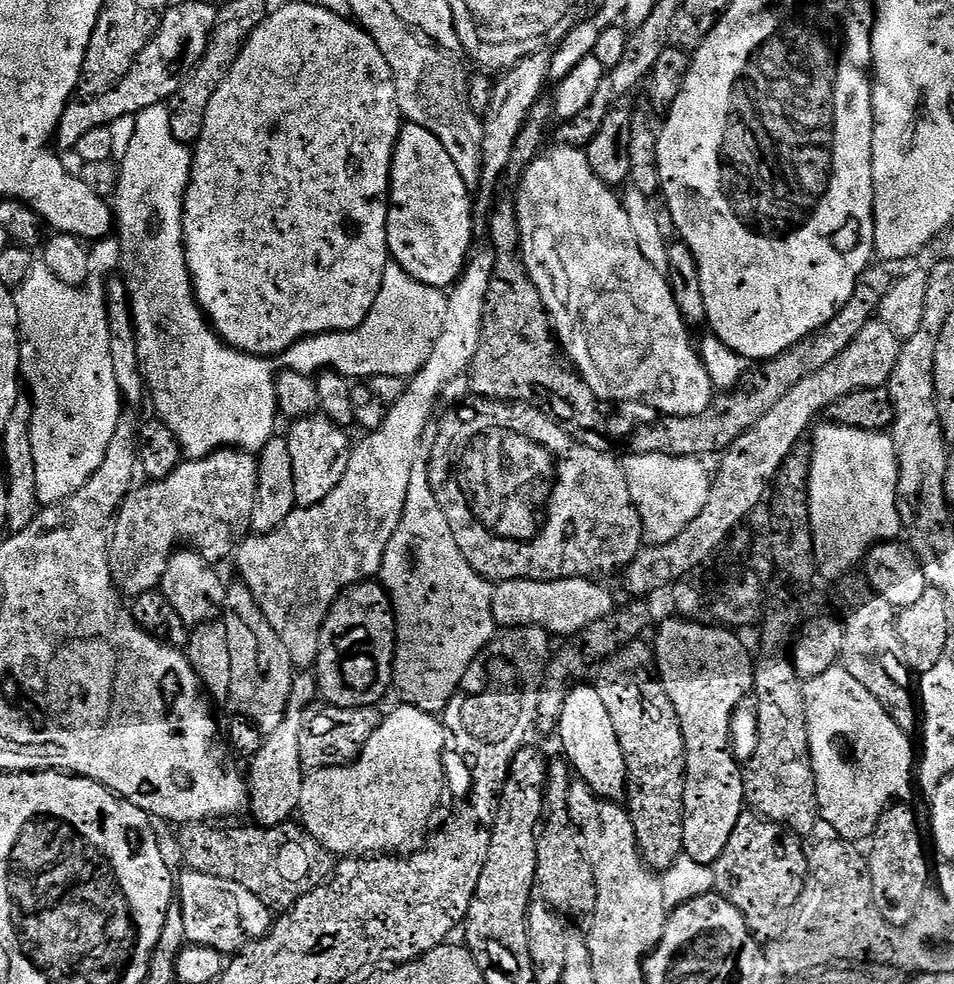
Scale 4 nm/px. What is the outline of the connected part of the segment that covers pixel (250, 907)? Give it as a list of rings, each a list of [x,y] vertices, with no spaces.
[[[191,870],[178,880],[178,907],[180,920],[184,924],[184,939],[189,945],[211,948],[219,954],[235,954],[244,947],[248,928],[256,924],[256,919],[266,912],[257,896],[237,890],[227,880],[214,878]]]

